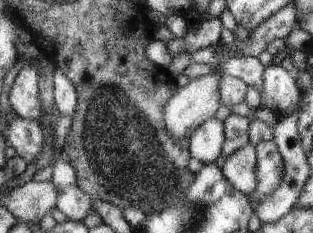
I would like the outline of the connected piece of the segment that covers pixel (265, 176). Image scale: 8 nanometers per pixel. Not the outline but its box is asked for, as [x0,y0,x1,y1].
[253,139,283,199]

